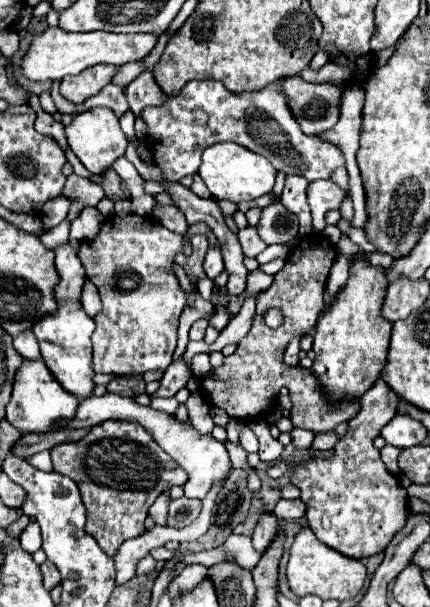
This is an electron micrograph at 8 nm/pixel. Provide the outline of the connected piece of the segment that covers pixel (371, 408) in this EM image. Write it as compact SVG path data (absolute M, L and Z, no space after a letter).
M380 378L366 390L360 402L362 410L348 422L348 430L332 448L332 456L296 462L294 472L290 472L290 482L302 492L300 500L306 504L306 518L312 532L318 540L354 560L384 552L410 516L406 488L392 472L388 472L380 460L380 450L372 446L372 440L380 434L382 426L396 416L396 394Z

